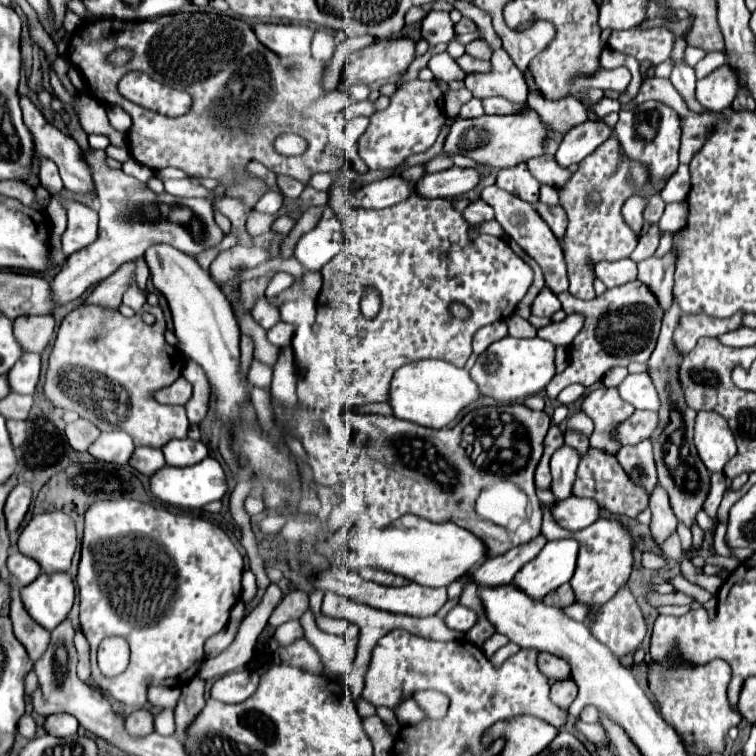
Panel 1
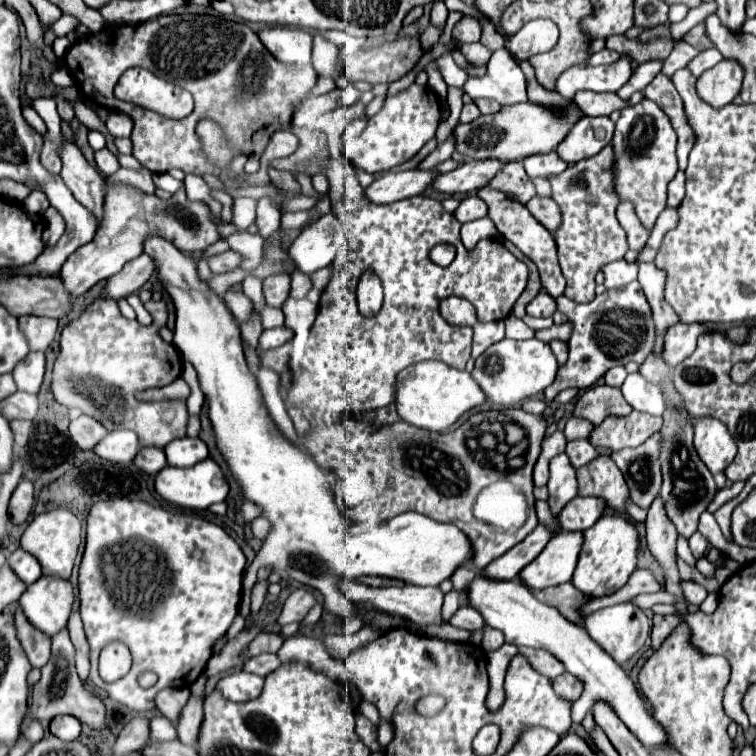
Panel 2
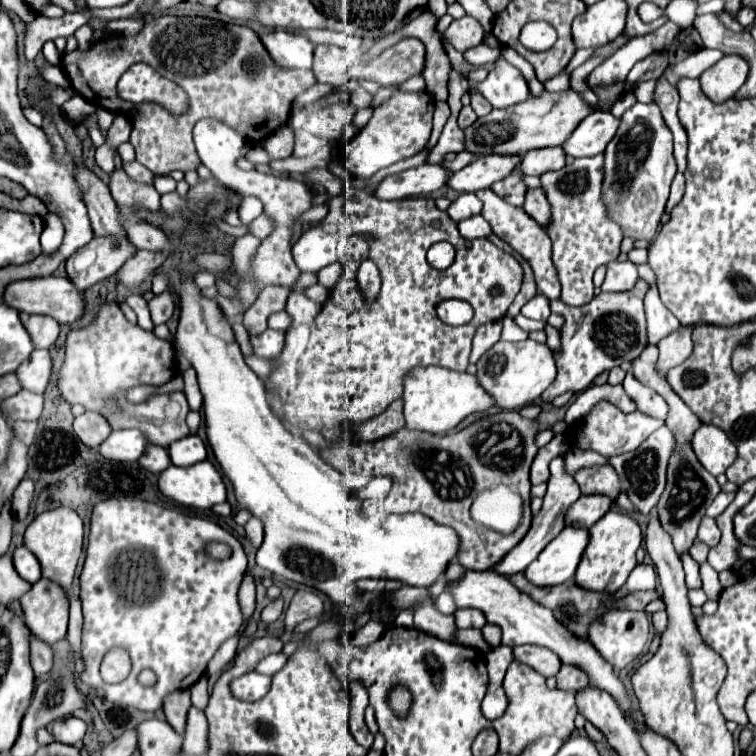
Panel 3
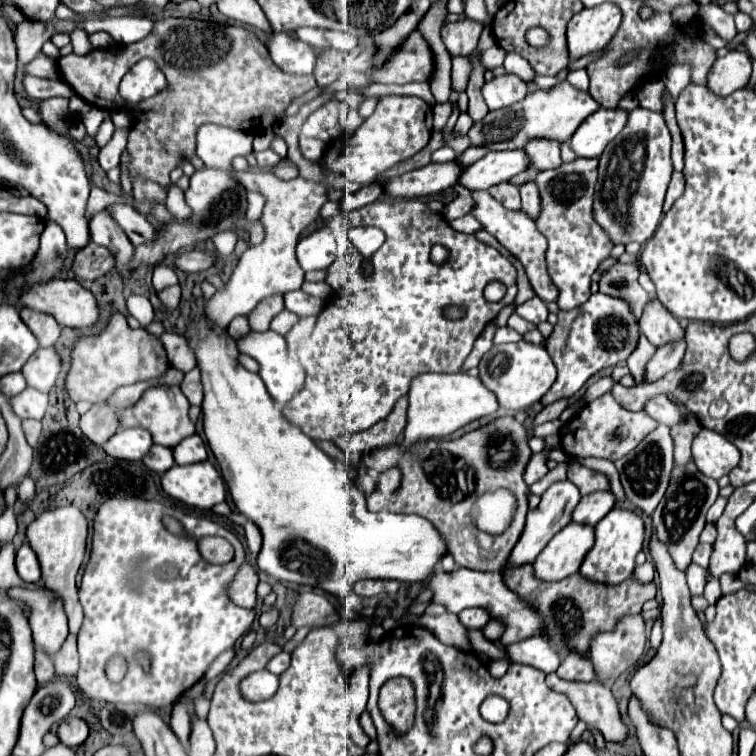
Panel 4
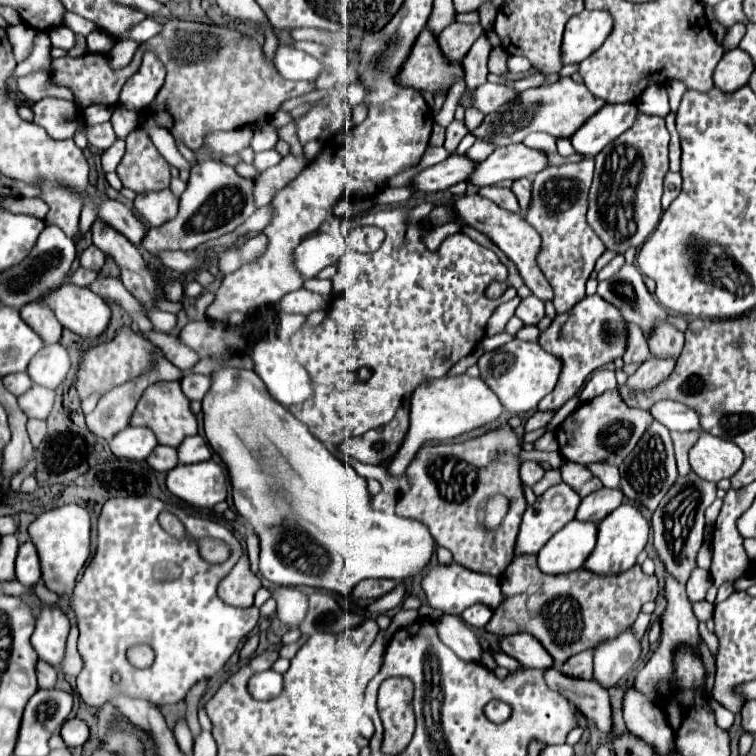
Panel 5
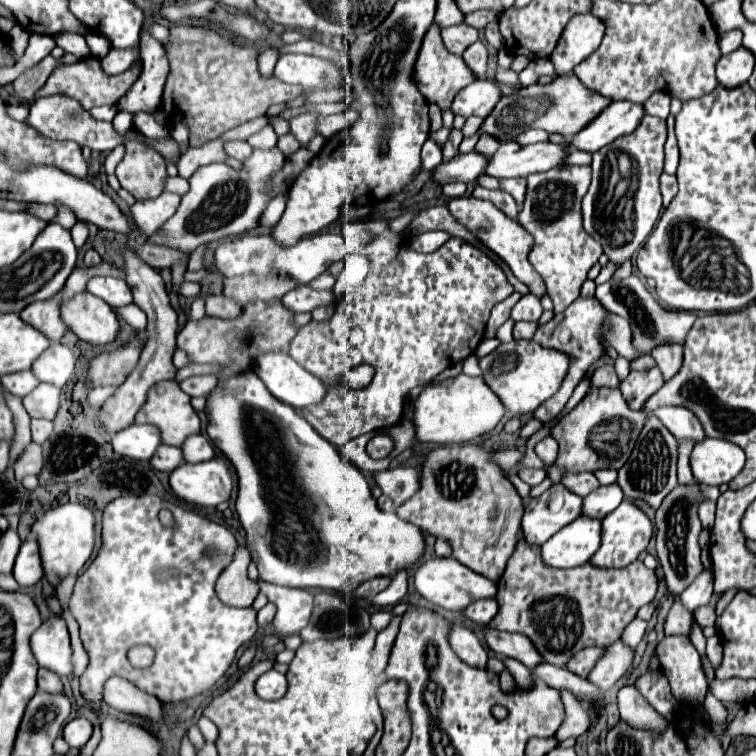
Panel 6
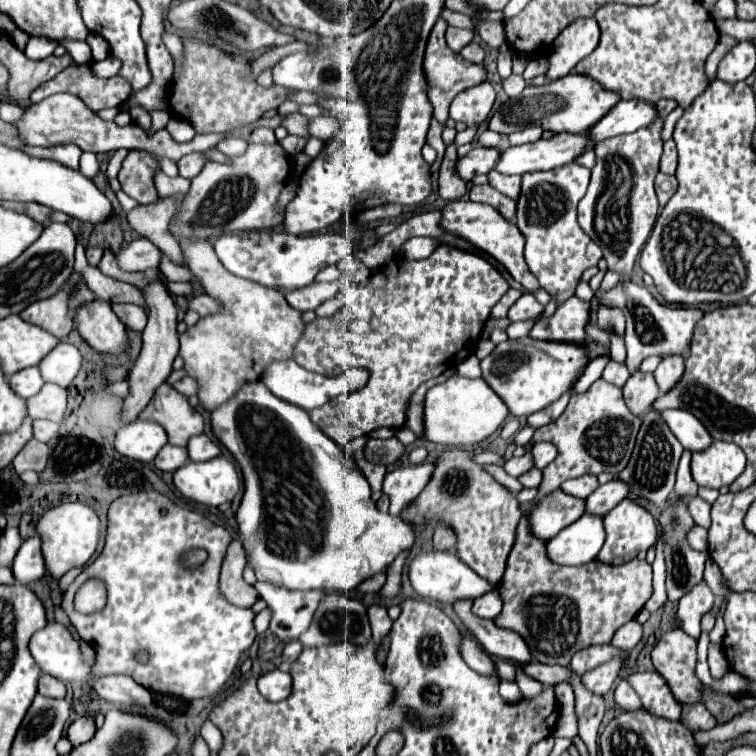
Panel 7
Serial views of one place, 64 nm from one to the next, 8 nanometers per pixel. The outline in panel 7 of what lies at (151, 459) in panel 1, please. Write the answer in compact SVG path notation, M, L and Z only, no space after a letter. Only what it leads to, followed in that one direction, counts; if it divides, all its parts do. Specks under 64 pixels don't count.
M166 444L156 460L154 460L154 466L158 470L164 470L164 472L176 472L180 466L184 466L188 462L188 452L186 448L180 448L180 446L172 446L172 444Z

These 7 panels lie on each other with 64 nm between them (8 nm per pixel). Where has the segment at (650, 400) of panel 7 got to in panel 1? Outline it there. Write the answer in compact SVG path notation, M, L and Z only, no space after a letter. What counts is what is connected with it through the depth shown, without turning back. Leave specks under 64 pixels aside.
M704 314L682 316L680 326L676 326L672 342L678 348L678 354L686 356L688 352L692 352L698 338L702 338L702 336L720 336L724 332L730 332L730 330L738 328L740 322L742 322L742 314L734 314L728 320L710 318L710 316L704 316Z

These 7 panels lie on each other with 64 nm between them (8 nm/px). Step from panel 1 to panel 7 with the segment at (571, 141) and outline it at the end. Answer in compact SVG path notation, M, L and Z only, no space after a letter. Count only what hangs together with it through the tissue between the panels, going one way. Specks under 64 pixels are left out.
M620 100L592 130L590 136L598 144L606 138L636 132L658 120L656 104L644 104L642 100Z

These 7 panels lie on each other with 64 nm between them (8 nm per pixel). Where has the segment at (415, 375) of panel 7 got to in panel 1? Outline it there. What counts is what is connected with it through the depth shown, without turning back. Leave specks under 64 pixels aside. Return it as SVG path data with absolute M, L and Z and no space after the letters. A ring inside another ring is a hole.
M336 170L336 180L334 180L332 188L328 190L328 194L330 194L328 204L330 204L330 208L334 210L334 214L338 216L338 220L344 224L344 230L346 230L346 246L344 246L344 250L342 250L336 258L332 258L332 260L320 270L322 276L324 276L324 286L322 286L320 296L318 296L318 308L317 305L314 304L314 306L316 306L316 316L310 318L306 324L302 324L302 327L308 327L308 330L312 328L314 338L316 338L316 348L314 348L314 350L308 350L308 356L306 356L302 362L297 363L298 380L296 382L296 394L301 406L311 410L320 409L326 411L330 406L335 406L338 412L349 409L353 412L357 412L358 408L364 406L364 404L388 402L388 388L390 388L390 382L392 382L394 372L396 372L400 366L410 364L410 362L416 362L416 360L422 360L422 358L440 358L440 360L448 360L448 362L454 364L454 366L464 366L466 360L468 360L470 354L472 354L472 336L474 336L474 332L476 332L478 328L486 326L486 324L496 322L496 320L506 320L506 318L514 312L514 308L516 308L516 304L522 300L522 296L526 294L528 286L532 284L532 268L530 268L520 256L516 256L502 238L496 238L496 236L478 236L474 242L468 240L468 228L470 228L470 224L460 216L460 212L456 212L456 210L452 208L450 200L424 200L424 196L412 194L408 200L404 200L404 202L400 202L400 204L394 204L394 206L390 206L390 208L382 208L382 210L352 208L352 206L348 206L348 196L352 196L352 192L356 192L358 188L360 188L360 186L358 186L356 182L348 180L346 170ZM366 286L378 288L380 296L382 296L382 308L380 308L378 316L372 318L372 320L364 318L362 312L360 312L360 296L362 296L362 292L364 292ZM450 302L462 302L462 304L466 304L466 306L472 310L470 320L454 320L454 318L450 316L450 312L448 312L448 304L450 304Z

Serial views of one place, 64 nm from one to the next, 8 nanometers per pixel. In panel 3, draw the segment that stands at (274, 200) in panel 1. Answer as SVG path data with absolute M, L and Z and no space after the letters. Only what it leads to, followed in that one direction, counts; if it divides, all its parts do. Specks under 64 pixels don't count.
M262 214L262 216L258 216L252 224L248 224L248 232L252 234L252 236L256 236L256 238L266 238L268 234L270 234L270 230L272 230L272 224L270 224L270 220L266 218L266 214Z

